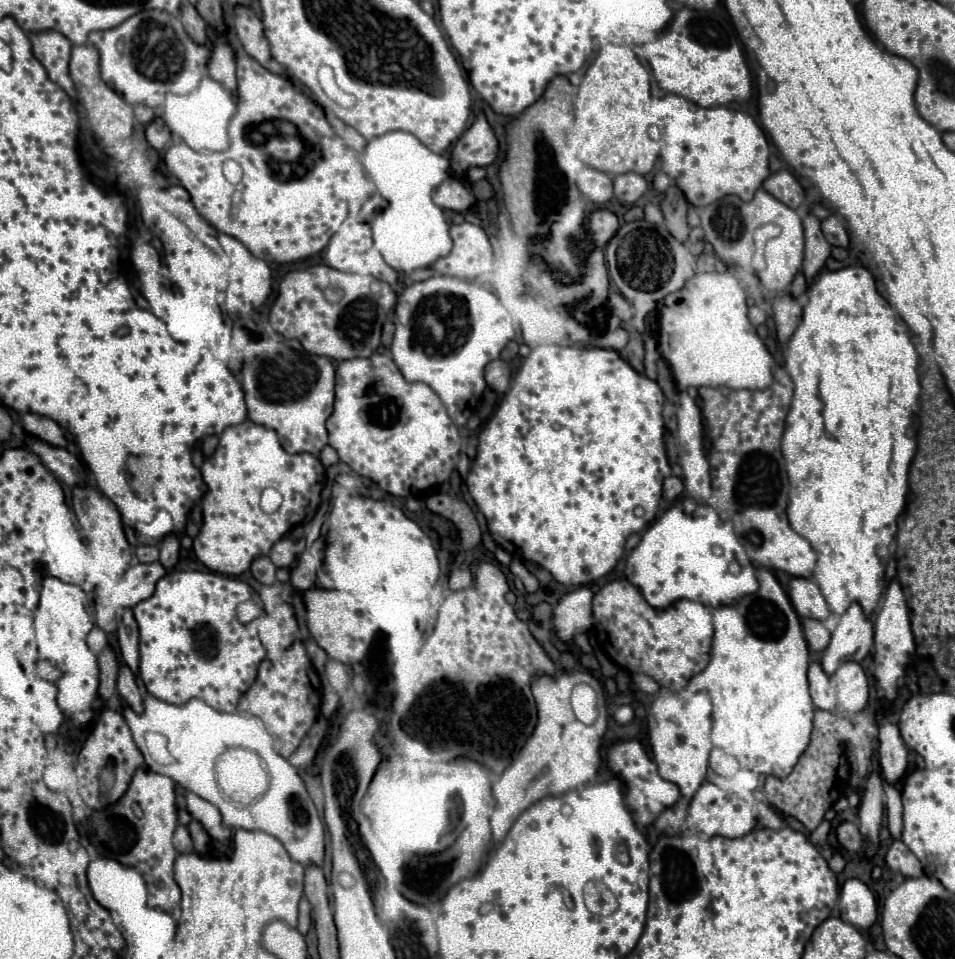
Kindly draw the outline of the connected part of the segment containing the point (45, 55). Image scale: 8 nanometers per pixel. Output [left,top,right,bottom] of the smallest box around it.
[28,32,78,102]

